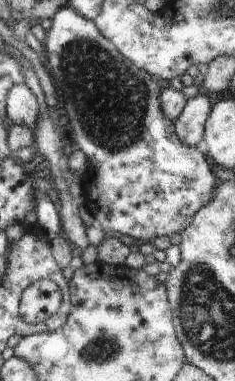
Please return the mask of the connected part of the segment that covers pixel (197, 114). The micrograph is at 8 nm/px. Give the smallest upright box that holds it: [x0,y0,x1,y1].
[176,90,212,146]

